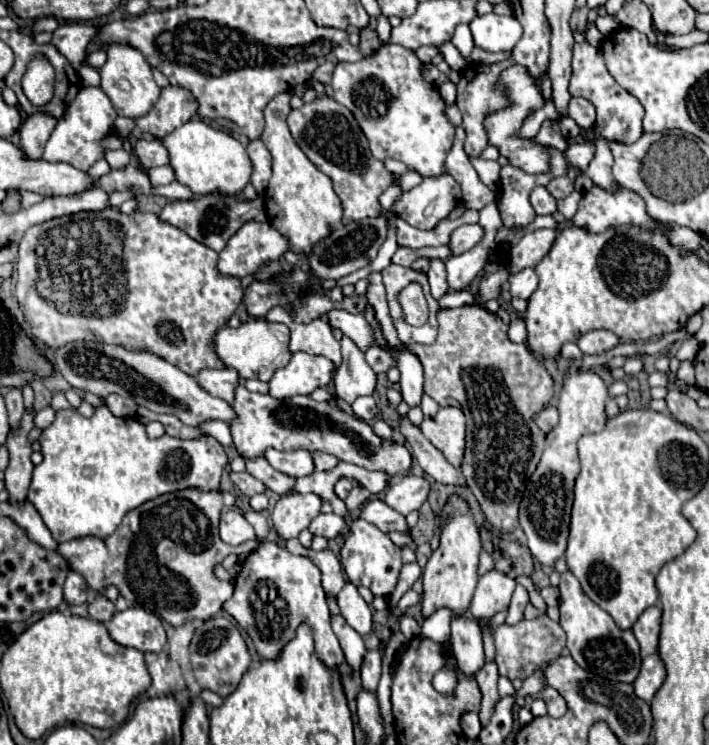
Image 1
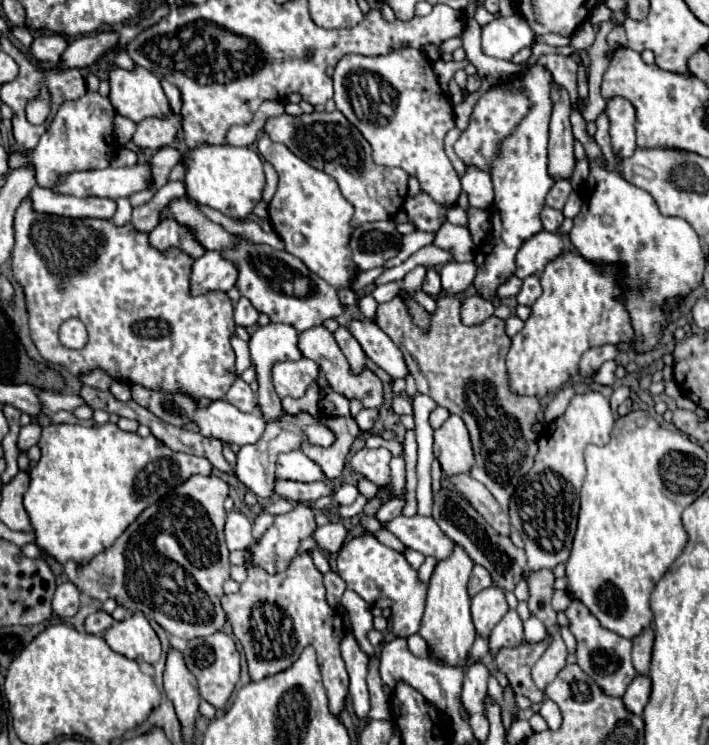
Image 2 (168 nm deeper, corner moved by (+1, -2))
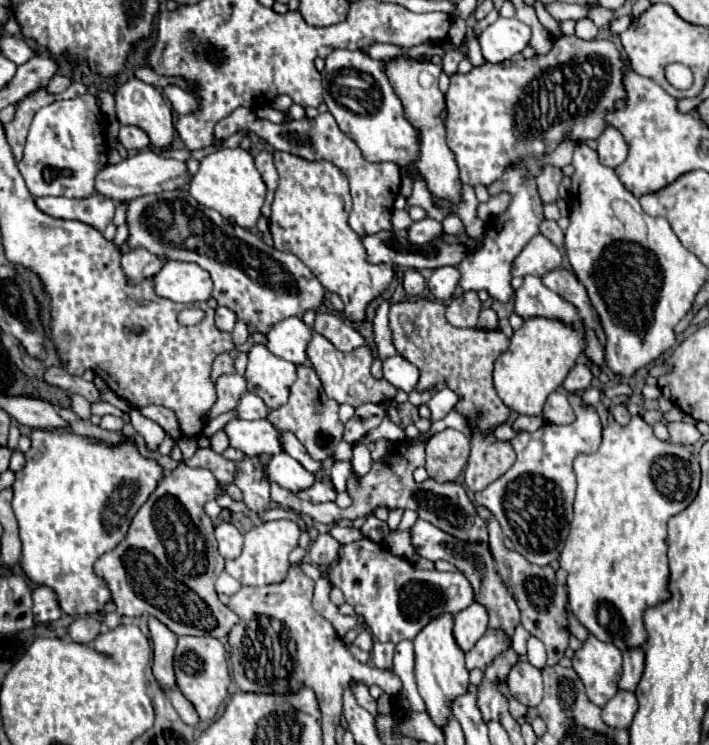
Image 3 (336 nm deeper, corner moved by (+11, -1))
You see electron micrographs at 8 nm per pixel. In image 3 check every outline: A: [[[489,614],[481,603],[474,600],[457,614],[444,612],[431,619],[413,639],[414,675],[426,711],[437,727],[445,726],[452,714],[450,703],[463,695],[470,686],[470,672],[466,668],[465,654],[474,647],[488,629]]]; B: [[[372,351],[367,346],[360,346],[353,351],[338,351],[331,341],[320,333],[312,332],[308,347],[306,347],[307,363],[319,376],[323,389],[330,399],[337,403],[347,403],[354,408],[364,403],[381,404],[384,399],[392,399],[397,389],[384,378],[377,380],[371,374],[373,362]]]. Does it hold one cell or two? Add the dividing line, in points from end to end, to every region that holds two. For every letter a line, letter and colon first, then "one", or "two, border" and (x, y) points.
A: two, border (454, 614), (452, 635), (464, 654)
B: one

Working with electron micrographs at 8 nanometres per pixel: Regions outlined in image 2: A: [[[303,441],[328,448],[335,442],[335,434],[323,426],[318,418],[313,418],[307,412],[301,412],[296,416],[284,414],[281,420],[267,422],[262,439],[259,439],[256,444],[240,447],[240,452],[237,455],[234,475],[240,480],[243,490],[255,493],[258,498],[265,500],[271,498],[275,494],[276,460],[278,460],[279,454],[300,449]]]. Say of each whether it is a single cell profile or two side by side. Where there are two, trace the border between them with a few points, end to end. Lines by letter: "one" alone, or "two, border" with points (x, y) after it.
A: one

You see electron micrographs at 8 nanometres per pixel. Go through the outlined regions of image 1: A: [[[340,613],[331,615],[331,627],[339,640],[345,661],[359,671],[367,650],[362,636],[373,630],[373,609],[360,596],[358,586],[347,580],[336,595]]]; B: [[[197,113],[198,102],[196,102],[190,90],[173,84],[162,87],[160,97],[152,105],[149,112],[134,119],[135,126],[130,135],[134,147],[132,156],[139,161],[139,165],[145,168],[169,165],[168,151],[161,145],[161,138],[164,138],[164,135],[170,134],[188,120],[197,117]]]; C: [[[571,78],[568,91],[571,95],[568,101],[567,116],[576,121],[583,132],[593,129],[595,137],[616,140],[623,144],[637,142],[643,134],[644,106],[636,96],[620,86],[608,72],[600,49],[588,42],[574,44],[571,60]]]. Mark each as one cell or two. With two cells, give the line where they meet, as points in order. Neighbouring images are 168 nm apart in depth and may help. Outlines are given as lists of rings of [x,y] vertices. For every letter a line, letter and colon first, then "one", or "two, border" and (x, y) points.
A: two, border (339, 614), (350, 625), (361, 636)
B: two, border (133, 140), (135, 138), (160, 140)
C: two, border (571, 97), (585, 97), (593, 105), (595, 110), (593, 128)

